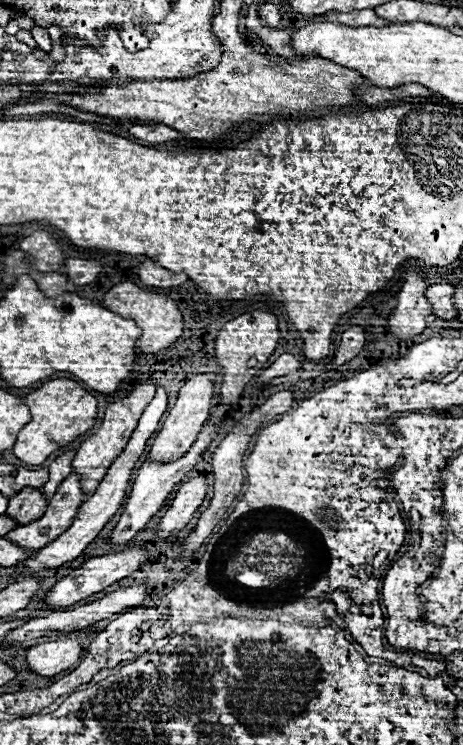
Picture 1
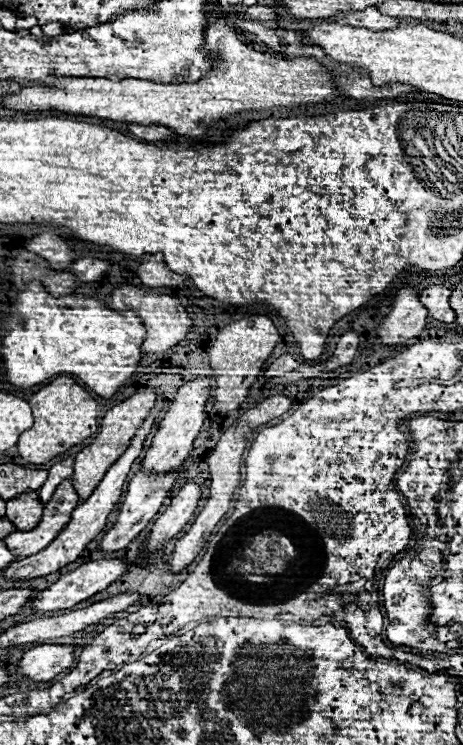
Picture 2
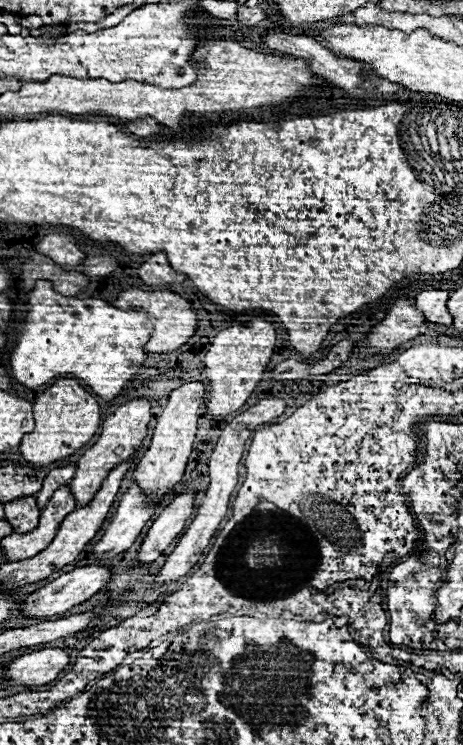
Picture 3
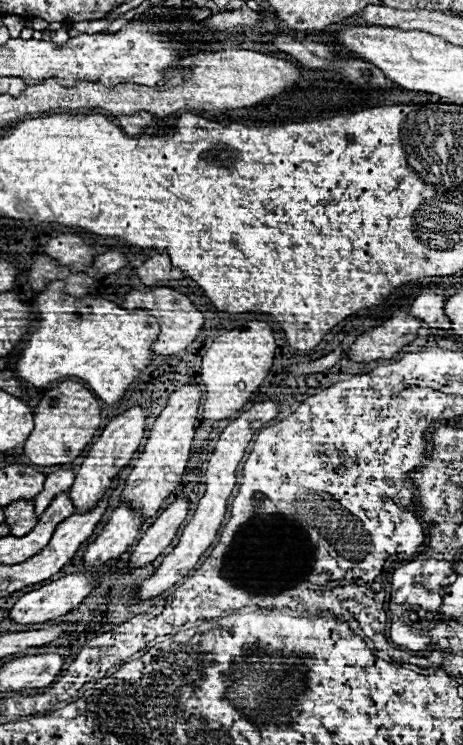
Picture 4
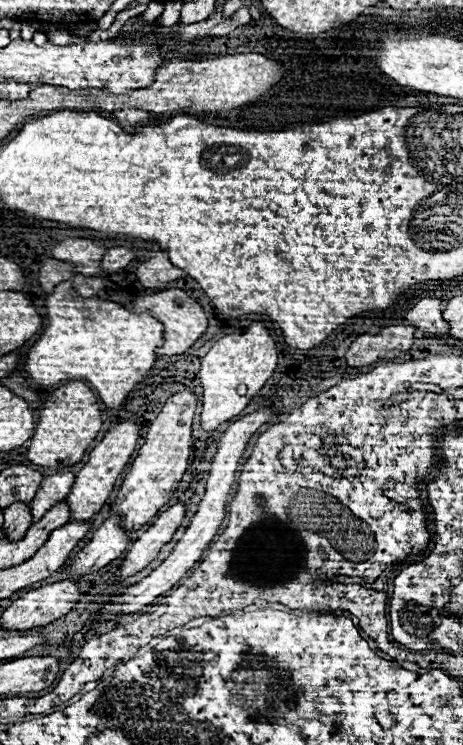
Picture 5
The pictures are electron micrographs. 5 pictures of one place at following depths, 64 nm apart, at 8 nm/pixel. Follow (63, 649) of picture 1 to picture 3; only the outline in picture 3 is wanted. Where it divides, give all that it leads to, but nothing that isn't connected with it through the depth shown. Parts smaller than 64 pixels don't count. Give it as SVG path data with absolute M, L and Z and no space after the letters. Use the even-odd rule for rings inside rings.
M42 648L30 654L16 658L4 678L10 684L26 684L26 686L40 686L52 682L66 666L70 664L70 656L62 648Z

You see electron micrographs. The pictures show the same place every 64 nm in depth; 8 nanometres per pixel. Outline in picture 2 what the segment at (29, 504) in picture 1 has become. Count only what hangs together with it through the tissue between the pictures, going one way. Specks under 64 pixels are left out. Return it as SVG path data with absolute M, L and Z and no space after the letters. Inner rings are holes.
M22 492L20 496L12 498L6 502L6 518L16 526L16 528L34 528L38 520L42 518L42 502L30 494L36 492Z

